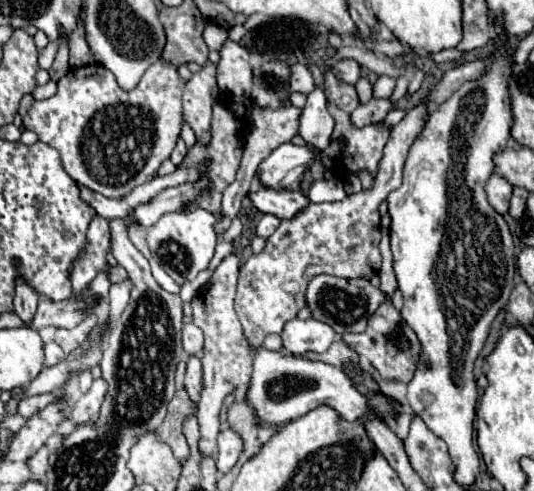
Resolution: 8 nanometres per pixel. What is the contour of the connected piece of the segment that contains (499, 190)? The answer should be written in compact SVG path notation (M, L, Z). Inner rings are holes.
M493 175L485 187L489 203L495 207L495 211L499 211L501 215L505 215L509 211L509 199L511 199L511 191L513 185L503 179L501 175Z

